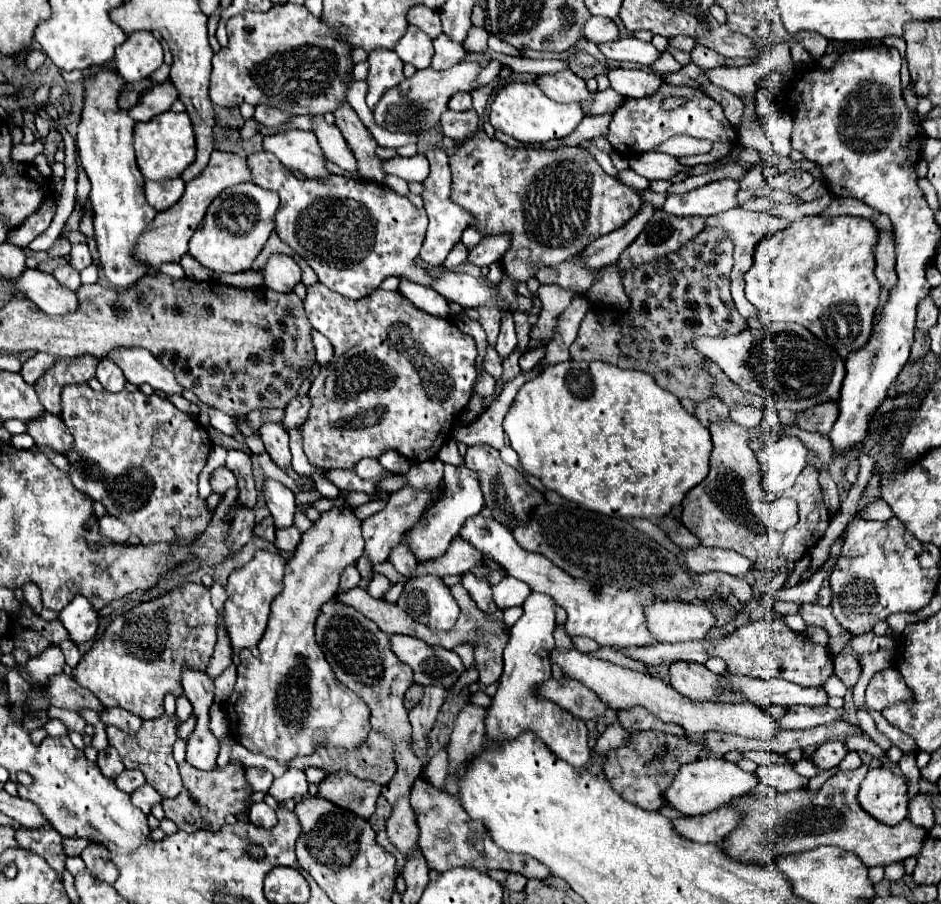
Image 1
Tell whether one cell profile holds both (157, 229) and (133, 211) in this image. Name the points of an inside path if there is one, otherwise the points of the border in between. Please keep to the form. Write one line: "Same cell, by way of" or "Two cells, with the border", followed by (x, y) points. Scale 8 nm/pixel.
Two cells, with the border (157, 213), (157, 216), (148, 224), (148, 226), (146, 226), (145, 232), (142, 232), (142, 235), (137, 239), (137, 245), (135, 247)

